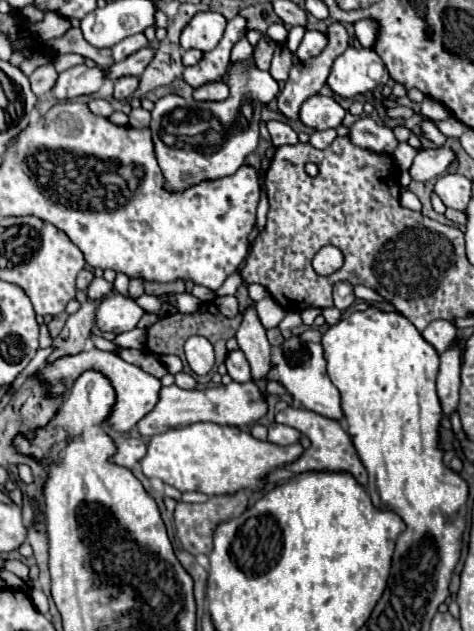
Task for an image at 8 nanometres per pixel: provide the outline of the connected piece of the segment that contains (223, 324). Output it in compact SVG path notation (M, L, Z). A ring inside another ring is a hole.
M205 303L205 305L201 305L201 311L195 311L195 313L189 313L189 315L173 313L173 315L167 315L167 317L159 319L157 323L153 323L153 325L147 329L145 349L147 349L149 353L155 353L155 355L169 355L169 353L173 353L173 355L181 357L183 367L185 367L185 371L187 371L191 377L195 377L199 383L209 383L209 381L211 381L211 375L199 377L199 375L195 375L195 373L189 369L189 365L187 365L187 361L185 361L185 355L183 355L183 343L185 343L189 337L193 337L193 335L203 335L203 337L215 347L217 365L219 365L219 363L223 363L225 357L227 357L225 341L237 333L239 325L241 325L241 313L237 313L235 317L225 317L225 315L217 309L215 303Z

